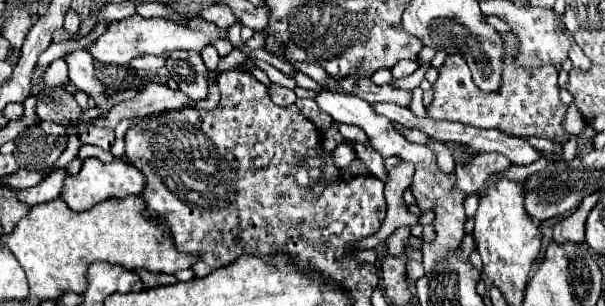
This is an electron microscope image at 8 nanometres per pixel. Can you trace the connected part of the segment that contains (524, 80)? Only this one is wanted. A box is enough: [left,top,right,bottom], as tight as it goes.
[428,33,568,139]

